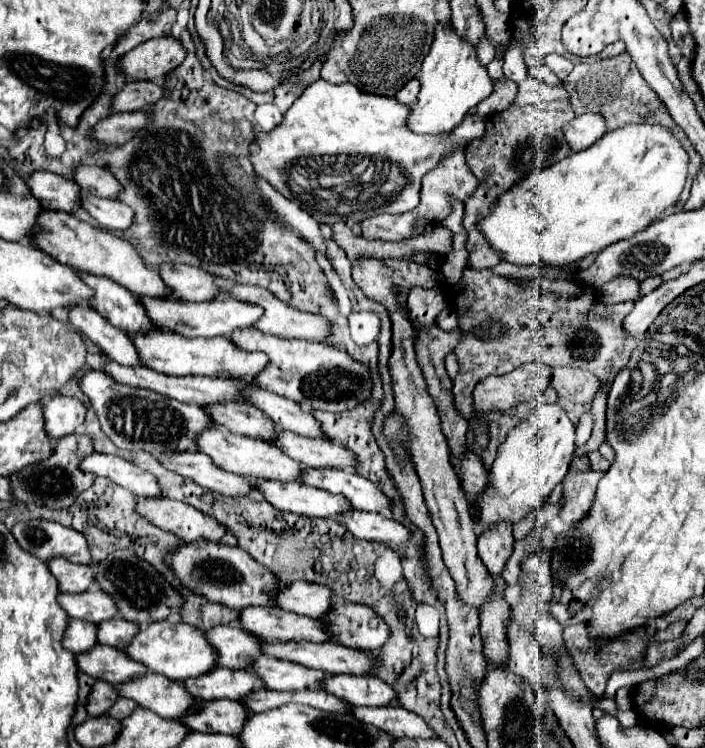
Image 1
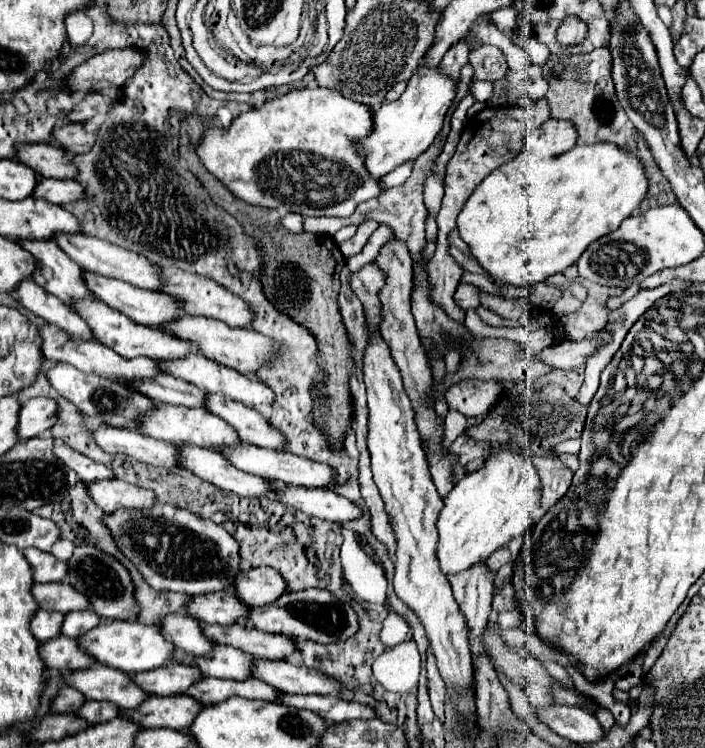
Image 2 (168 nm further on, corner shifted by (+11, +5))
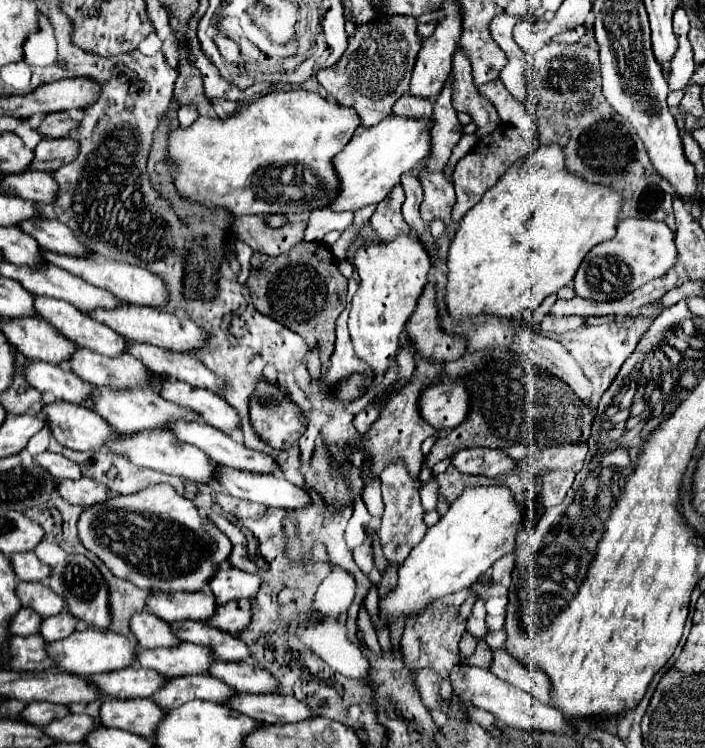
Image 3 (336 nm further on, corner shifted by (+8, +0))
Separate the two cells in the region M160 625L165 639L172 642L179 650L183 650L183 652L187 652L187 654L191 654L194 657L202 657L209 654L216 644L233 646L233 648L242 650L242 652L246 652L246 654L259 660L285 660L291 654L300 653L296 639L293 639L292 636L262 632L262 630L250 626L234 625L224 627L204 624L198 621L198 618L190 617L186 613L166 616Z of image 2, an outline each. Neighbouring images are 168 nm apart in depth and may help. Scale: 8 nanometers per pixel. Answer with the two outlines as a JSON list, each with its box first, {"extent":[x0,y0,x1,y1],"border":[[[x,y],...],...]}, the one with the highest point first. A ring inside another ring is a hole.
[{"extent":[160,613,216,657],"border":[[[186,613],[166,616],[160,625],[165,639],[191,656],[202,657],[216,646],[202,631],[204,623]]]},{"extent":[202,624,300,660],"border":[[[204,624],[202,631],[216,644],[233,646],[259,660],[285,660],[300,653],[292,636],[262,632],[250,626]]]}]

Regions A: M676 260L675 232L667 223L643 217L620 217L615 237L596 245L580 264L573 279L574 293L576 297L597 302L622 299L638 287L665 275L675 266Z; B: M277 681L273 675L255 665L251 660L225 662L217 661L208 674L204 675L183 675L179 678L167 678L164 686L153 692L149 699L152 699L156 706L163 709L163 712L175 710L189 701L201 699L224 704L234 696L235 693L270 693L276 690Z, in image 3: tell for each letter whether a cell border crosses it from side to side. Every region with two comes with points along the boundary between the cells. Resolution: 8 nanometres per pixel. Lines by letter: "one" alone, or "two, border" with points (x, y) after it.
A: one
B: two, border (207, 674), (219, 678), (236, 692)

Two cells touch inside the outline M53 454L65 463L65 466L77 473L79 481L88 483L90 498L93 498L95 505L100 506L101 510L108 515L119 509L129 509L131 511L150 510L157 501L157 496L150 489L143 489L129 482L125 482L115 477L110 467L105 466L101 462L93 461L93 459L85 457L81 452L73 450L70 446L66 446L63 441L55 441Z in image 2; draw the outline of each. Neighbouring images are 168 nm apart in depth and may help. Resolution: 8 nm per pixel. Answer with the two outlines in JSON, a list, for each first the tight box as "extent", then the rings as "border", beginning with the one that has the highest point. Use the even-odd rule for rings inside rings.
[{"extent":[53,441,115,483],"border":[[[55,441],[53,454],[61,462],[64,462],[65,466],[69,467],[70,470],[77,473],[79,481],[91,483],[115,478],[114,472],[110,470],[110,467],[85,457],[81,452],[77,452],[77,450],[73,450],[70,446],[66,446],[63,441]]]},{"extent":[87,477,158,515],"border":[[[117,477],[88,483],[87,488],[90,498],[106,515],[119,509],[150,510],[158,499],[150,489],[143,489]]]}]

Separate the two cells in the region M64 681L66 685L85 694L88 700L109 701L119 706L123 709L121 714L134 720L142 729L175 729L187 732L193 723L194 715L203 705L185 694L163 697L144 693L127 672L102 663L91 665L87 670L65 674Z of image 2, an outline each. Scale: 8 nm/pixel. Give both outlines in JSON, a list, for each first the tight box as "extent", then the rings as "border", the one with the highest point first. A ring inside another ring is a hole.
[{"extent":[64,663,150,710],"border":[[[102,663],[91,665],[87,670],[65,674],[64,681],[85,694],[88,700],[109,701],[123,710],[136,710],[150,697],[131,680],[127,672]]]},{"extent":[121,694,202,732],"border":[[[185,694],[167,697],[150,695],[136,710],[122,710],[121,714],[134,720],[142,729],[187,732],[202,705]]]}]

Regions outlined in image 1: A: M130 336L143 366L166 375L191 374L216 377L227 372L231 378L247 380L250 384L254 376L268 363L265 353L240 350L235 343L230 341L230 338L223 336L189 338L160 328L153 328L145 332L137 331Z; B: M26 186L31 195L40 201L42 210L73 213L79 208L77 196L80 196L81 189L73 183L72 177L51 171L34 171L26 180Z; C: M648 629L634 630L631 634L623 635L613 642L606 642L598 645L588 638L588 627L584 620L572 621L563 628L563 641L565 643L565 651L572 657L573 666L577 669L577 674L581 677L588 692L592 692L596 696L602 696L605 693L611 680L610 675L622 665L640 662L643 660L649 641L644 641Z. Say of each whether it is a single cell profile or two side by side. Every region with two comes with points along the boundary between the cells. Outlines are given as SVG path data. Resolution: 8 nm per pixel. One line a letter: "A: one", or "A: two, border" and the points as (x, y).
A: one
B: one
C: one

